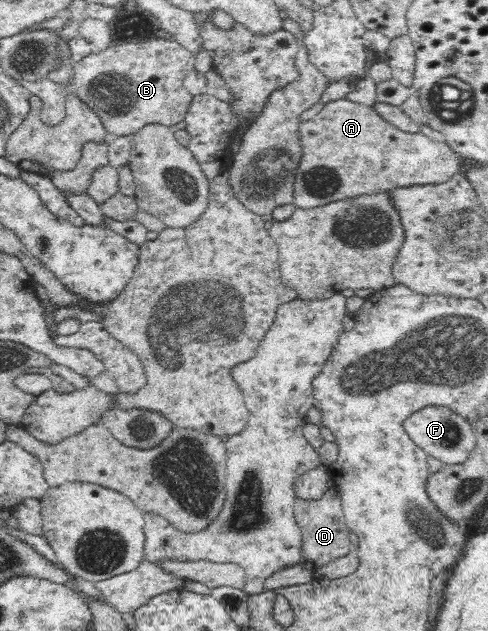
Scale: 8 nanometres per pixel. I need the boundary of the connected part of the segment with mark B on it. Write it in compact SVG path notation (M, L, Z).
M120 21L111 32L112 46L74 63L72 80L60 84L60 94L64 94L64 98L70 93L78 95L92 107L110 138L131 136L152 123L174 128L177 122L185 120L193 96L185 89L184 77L195 69L195 55L171 37L138 44L116 44L115 39L124 40Z

